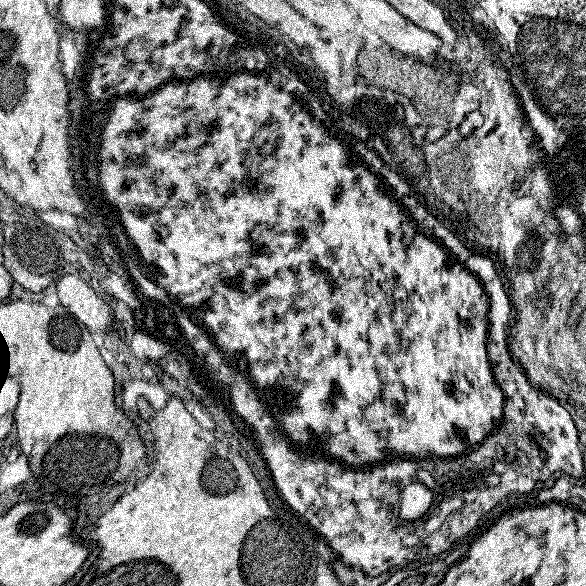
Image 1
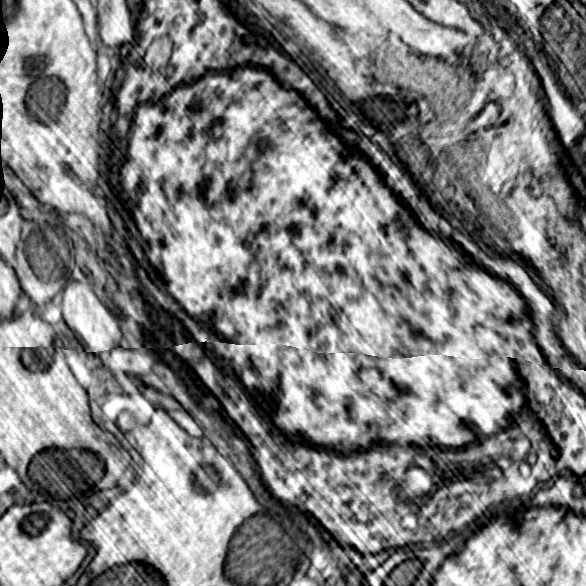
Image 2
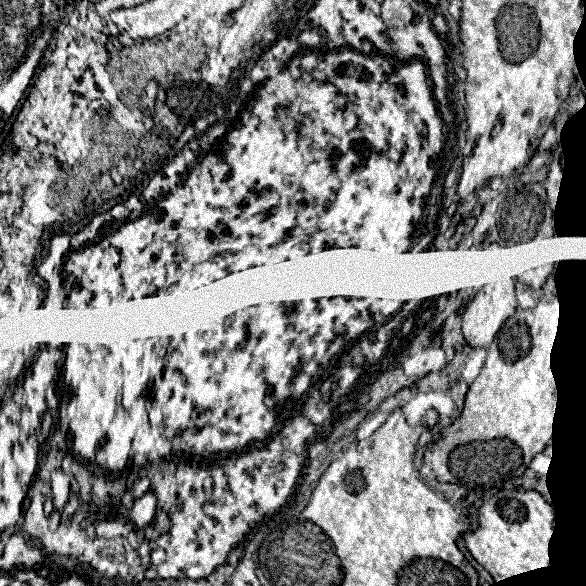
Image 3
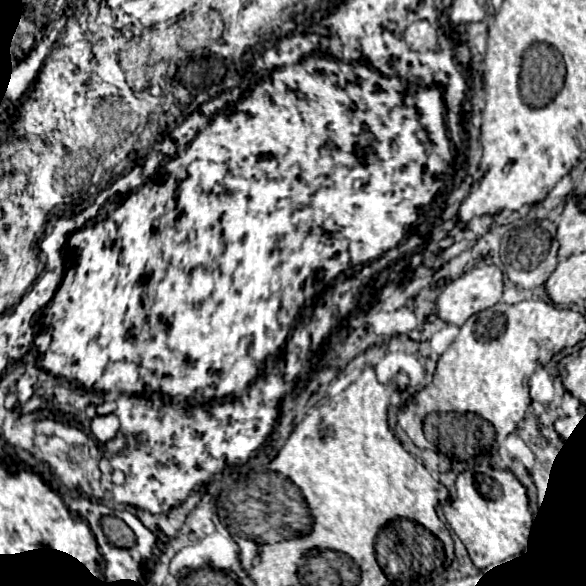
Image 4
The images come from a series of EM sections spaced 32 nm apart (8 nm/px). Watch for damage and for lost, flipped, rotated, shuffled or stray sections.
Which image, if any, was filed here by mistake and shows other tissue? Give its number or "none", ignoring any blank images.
none

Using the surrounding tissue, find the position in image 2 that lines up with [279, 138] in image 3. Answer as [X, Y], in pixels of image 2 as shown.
[283, 151]

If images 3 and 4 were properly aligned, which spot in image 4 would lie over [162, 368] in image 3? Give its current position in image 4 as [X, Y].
[148, 316]

